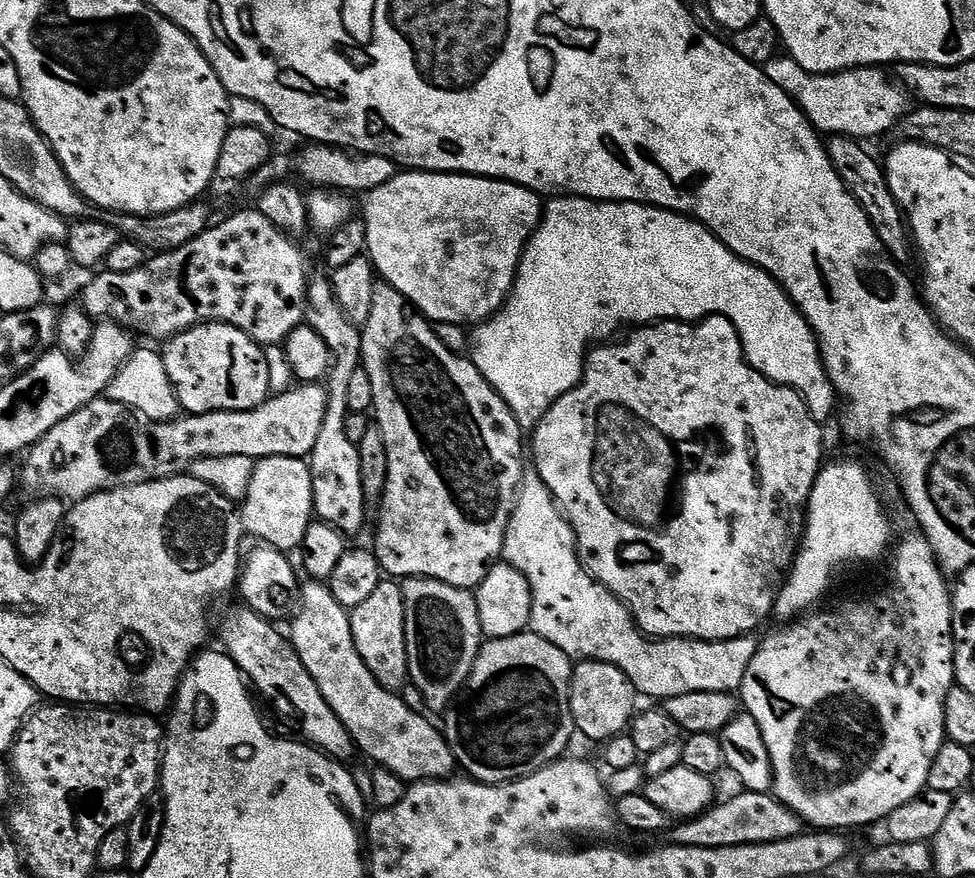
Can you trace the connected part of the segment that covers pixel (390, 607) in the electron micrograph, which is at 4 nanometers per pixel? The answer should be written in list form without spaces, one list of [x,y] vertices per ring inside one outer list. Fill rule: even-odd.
[[[381,582],[362,602],[362,606],[351,609],[348,617],[349,629],[352,631],[352,641],[365,668],[372,673],[377,681],[392,680],[401,675],[404,657],[404,601],[401,589],[392,582]]]

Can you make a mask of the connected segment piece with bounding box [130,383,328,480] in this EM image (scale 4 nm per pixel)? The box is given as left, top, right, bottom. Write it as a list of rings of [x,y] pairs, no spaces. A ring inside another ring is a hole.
[[[301,383],[296,387],[300,388],[292,388],[289,392],[282,393],[281,396],[273,395],[271,398],[265,400],[264,403],[259,404],[257,408],[249,410],[249,412],[211,412],[210,414],[202,414],[201,416],[185,415],[183,418],[177,418],[171,422],[153,423],[151,427],[149,427],[152,428],[149,432],[131,433],[130,440],[136,444],[134,447],[136,454],[140,452],[140,460],[144,460],[144,464],[140,464],[140,476],[155,476],[157,480],[164,480],[177,474],[187,473],[193,465],[206,458],[250,458],[255,462],[257,460],[265,460],[266,458],[274,458],[275,456],[294,456],[297,458],[307,458],[311,456],[314,450],[314,442],[318,442],[318,430],[322,430],[324,414],[328,411],[328,394],[319,383]]]

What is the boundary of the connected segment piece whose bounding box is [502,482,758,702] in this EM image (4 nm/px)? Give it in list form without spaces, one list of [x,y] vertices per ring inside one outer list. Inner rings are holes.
[[[539,483],[519,485],[515,493],[519,507],[503,525],[504,544],[502,560],[505,565],[521,572],[529,586],[531,594],[531,612],[528,616],[528,628],[533,635],[543,638],[553,647],[564,652],[565,656],[585,662],[596,660],[599,664],[609,664],[624,675],[628,684],[637,693],[653,696],[657,702],[674,698],[678,694],[694,694],[695,692],[730,692],[739,689],[742,678],[746,674],[746,666],[750,666],[750,658],[754,658],[758,647],[751,635],[739,636],[733,640],[661,640],[645,638],[628,614],[627,608],[597,584],[584,570],[580,557],[576,555],[576,542],[572,528],[564,519],[556,501],[548,489]]]

